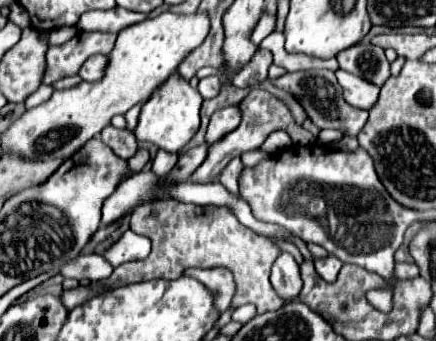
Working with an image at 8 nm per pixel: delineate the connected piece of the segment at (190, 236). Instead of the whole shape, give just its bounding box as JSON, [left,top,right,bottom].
[59,199,283,313]

